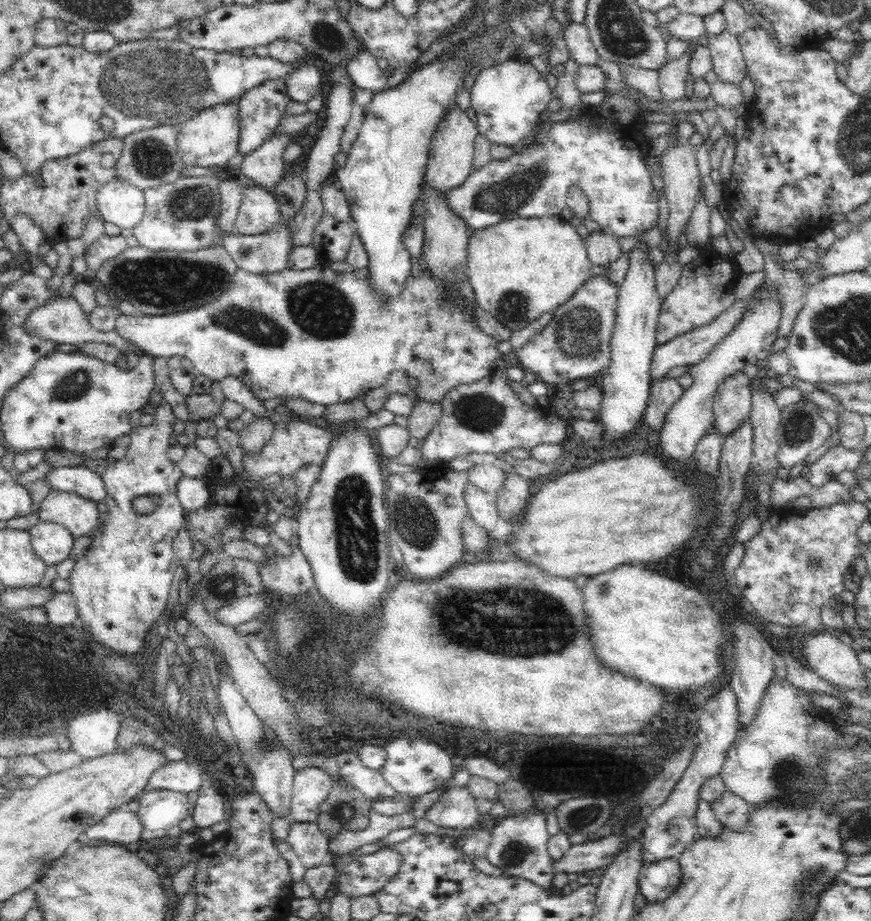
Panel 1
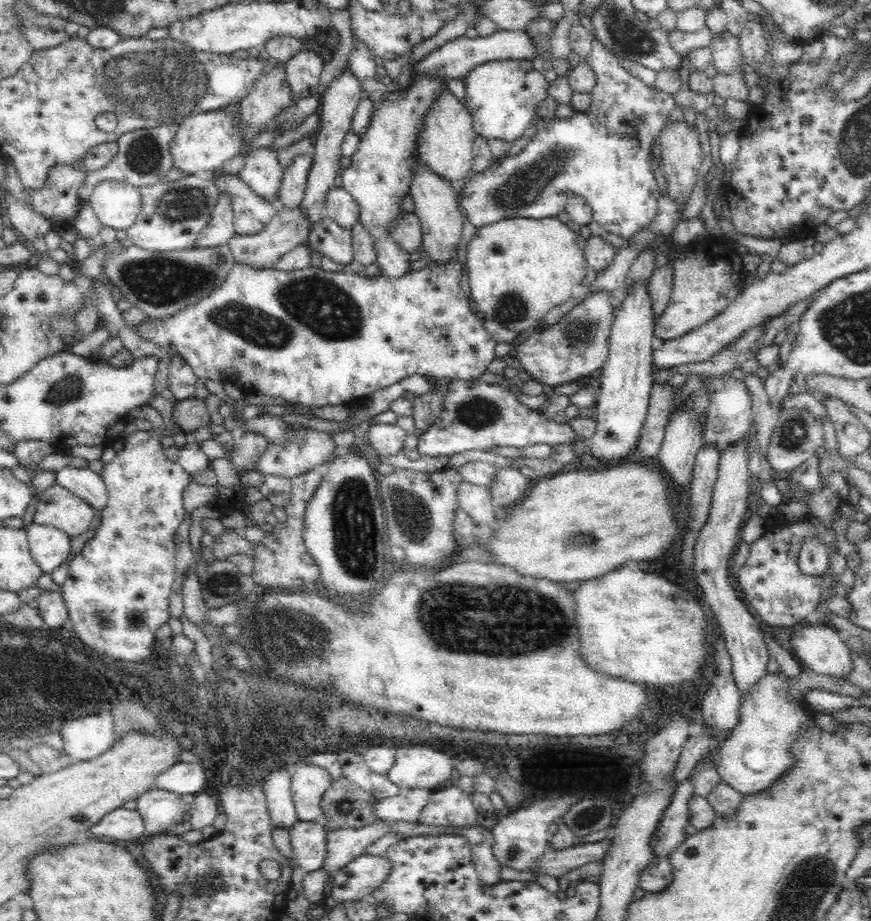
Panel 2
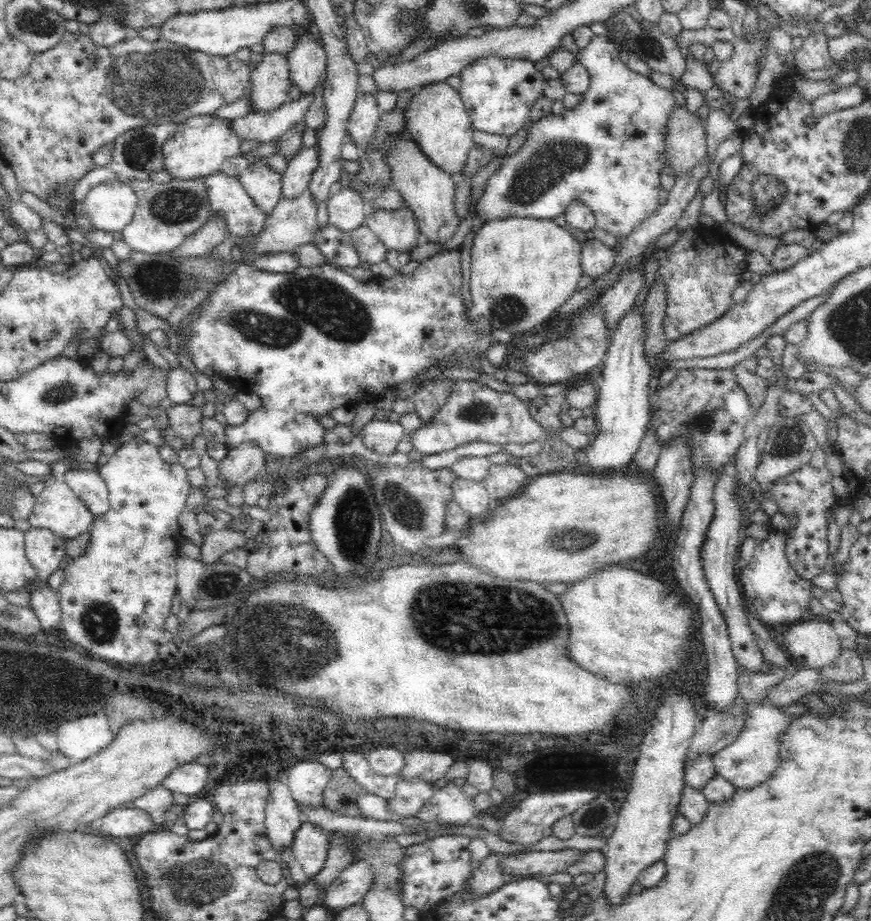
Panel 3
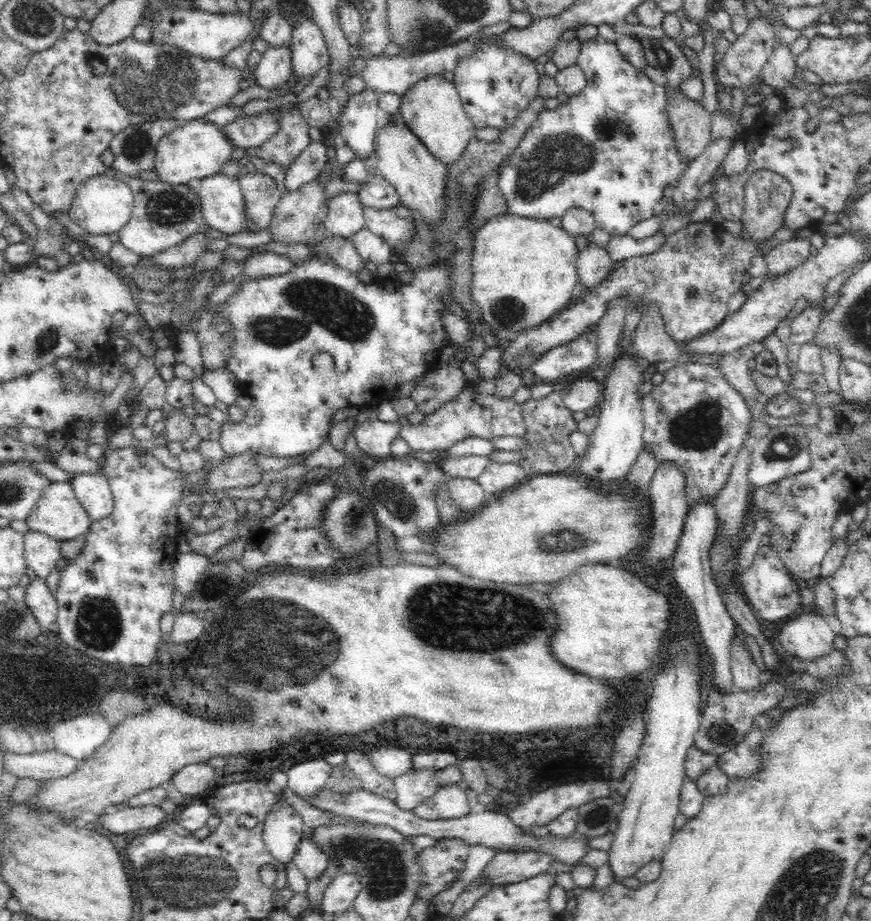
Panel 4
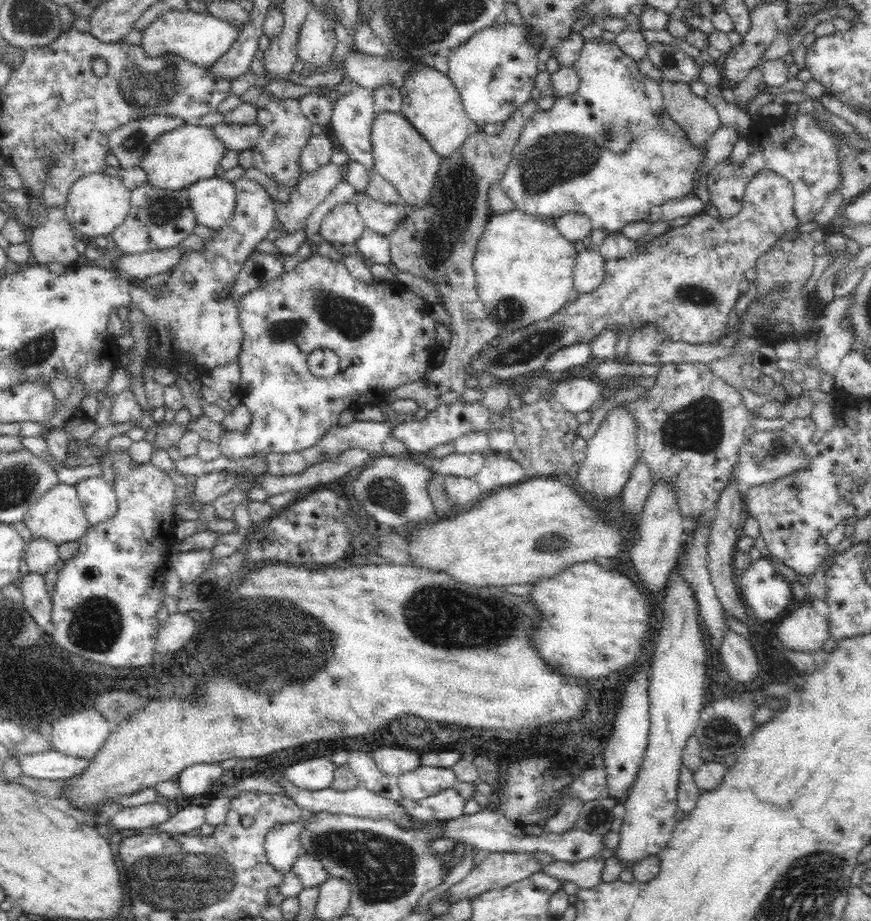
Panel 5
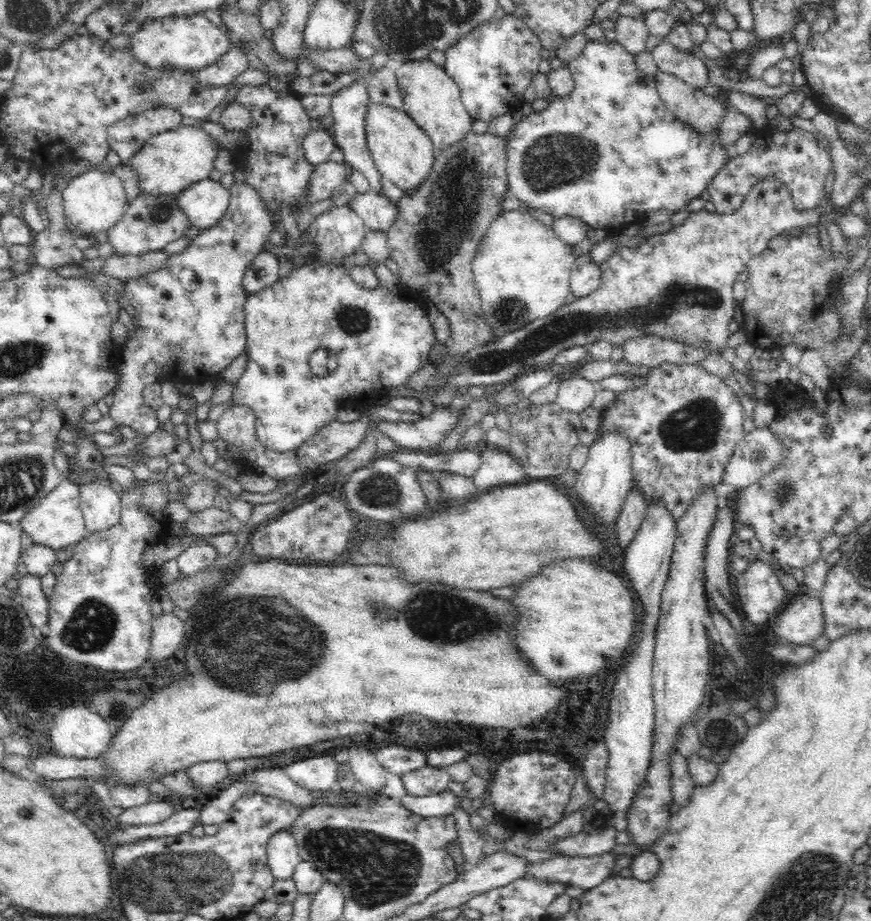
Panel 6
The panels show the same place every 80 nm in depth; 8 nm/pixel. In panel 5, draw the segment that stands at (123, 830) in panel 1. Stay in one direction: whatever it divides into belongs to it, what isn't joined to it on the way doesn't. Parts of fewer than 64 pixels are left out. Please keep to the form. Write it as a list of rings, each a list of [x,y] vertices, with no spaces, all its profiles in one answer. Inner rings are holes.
[[[157,801],[150,804],[143,804],[133,807],[121,807],[120,812],[117,812],[110,824],[120,828],[120,830],[148,830],[151,826],[156,826],[165,820],[168,820],[170,812]]]

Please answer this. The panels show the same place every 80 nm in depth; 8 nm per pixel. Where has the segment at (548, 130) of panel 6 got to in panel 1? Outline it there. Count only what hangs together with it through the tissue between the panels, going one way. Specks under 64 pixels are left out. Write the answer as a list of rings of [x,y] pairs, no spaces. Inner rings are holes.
[[[598,56],[597,65],[605,72],[605,87],[603,88],[604,92],[608,92],[609,96],[600,104],[594,107],[591,107],[592,111],[588,114],[583,114],[578,118],[570,118],[563,122],[554,123],[550,128],[550,132],[547,138],[544,139],[542,144],[538,144],[535,147],[530,147],[529,149],[525,149],[521,153],[514,153],[510,156],[509,159],[504,160],[490,160],[488,164],[484,164],[479,169],[474,169],[468,178],[465,178],[465,181],[457,186],[455,189],[450,189],[446,194],[444,194],[444,201],[446,201],[446,205],[448,205],[448,209],[465,221],[465,224],[472,229],[472,231],[480,230],[487,228],[488,226],[493,226],[503,222],[504,220],[513,220],[514,218],[543,218],[543,217],[551,217],[551,216],[560,216],[563,212],[564,207],[566,206],[565,198],[567,197],[568,186],[572,184],[577,184],[581,189],[583,189],[583,193],[589,198],[589,216],[593,221],[596,221],[598,225],[600,225],[600,230],[611,233],[612,235],[616,235],[616,237],[629,237],[636,236],[636,234],[641,234],[644,231],[649,231],[655,225],[657,225],[657,217],[658,217],[658,192],[654,189],[654,185],[652,185],[652,180],[650,179],[650,172],[648,172],[648,168],[644,165],[642,158],[644,158],[644,154],[640,152],[638,146],[635,146],[639,141],[642,141],[642,133],[641,128],[645,126],[645,120],[642,118],[642,114],[644,110],[642,110],[642,106],[640,106],[640,102],[644,102],[646,104],[646,97],[644,95],[634,91],[634,89],[628,89],[626,85],[624,85],[624,81],[622,81],[622,77],[620,77],[620,65],[617,65],[616,62],[610,62],[602,59],[602,57]],[[604,106],[611,107],[614,111],[612,119],[608,116],[603,116],[598,114]],[[594,113],[594,114],[593,114]],[[626,127],[626,128],[625,128]],[[631,128],[631,131],[629,131]],[[629,131],[629,133],[628,133]],[[625,134],[631,134],[632,137],[636,138],[635,141],[629,142]],[[635,144],[635,145],[634,145]]]

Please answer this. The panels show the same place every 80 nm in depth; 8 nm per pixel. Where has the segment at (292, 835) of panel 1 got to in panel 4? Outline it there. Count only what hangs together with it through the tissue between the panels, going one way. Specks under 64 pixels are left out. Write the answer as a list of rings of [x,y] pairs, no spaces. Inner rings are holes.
[[[310,828],[308,831],[308,833],[304,832],[305,836],[301,839],[292,860],[297,869],[303,874],[303,877],[310,881],[318,878],[326,870],[329,858],[316,845],[312,829]]]

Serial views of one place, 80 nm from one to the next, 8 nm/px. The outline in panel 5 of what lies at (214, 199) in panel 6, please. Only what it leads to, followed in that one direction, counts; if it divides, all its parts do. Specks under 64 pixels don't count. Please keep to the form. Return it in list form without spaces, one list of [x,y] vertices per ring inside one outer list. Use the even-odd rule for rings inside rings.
[[[214,175],[197,180],[186,189],[198,225],[218,231],[232,222],[237,201],[235,184],[232,181]]]

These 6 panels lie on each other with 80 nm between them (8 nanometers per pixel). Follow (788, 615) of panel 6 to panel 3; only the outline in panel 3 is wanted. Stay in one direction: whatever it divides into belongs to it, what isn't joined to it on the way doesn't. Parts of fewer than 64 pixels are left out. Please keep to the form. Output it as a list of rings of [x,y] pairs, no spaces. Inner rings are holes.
[[[809,615],[790,624],[785,631],[784,646],[795,661],[818,672],[838,662],[843,649],[832,623]]]

